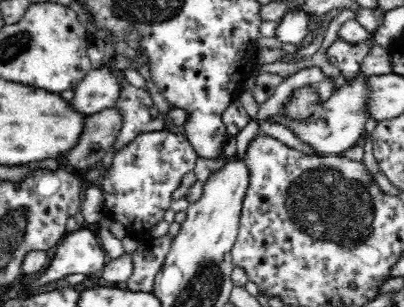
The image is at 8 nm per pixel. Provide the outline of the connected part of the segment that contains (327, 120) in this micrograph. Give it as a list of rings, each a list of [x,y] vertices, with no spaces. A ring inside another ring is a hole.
[[[358,72],[354,79],[346,79],[344,84],[326,99],[326,102],[314,112],[308,121],[288,121],[280,114],[272,117],[272,122],[284,124],[306,144],[314,150],[326,155],[340,155],[349,148],[356,146],[358,140],[364,136],[364,126],[371,118],[369,112],[368,81],[366,75]]]

